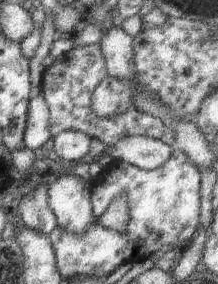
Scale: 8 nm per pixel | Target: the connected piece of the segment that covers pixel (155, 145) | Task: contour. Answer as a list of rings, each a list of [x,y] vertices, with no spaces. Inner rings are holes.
[[[126,136],[109,148],[109,154],[118,161],[143,170],[158,169],[164,165],[173,148],[159,139],[142,136]]]

